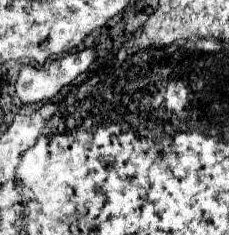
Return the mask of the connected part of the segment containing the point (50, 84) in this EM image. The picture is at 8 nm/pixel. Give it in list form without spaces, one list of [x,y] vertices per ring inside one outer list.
[[[90,48],[70,52],[50,62],[50,66],[24,66],[16,80],[16,94],[24,104],[46,102],[54,98],[62,86],[68,86],[78,74],[86,72],[96,54]]]

